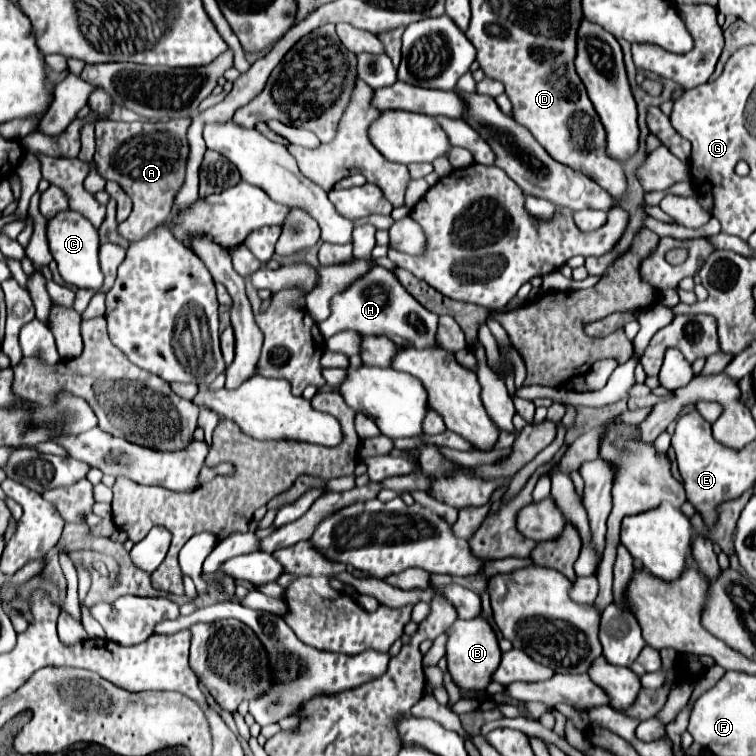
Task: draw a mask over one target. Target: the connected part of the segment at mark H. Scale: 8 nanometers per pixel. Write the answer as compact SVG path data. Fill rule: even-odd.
M372 265L366 275L330 299L330 317L320 325L320 331L326 339L340 331L358 331L362 335L384 335L400 345L430 347L436 345L436 325L436 315L406 291L390 269Z

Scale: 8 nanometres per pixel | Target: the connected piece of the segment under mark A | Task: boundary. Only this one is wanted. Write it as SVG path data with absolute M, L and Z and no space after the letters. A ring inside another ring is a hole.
M170 119L166 123L158 121L96 121L96 155L94 165L104 181L118 183L126 195L132 199L132 213L126 221L118 223L118 235L128 243L136 243L146 237L156 225L166 223L170 217L170 207L174 205L174 195L182 185L188 159L186 131L190 119Z

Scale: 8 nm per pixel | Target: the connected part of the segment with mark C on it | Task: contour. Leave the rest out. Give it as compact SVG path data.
M70 209L54 215L54 219L48 219L46 223L46 237L50 253L66 283L82 289L98 289L102 285L102 271L98 265L98 231L84 215Z

